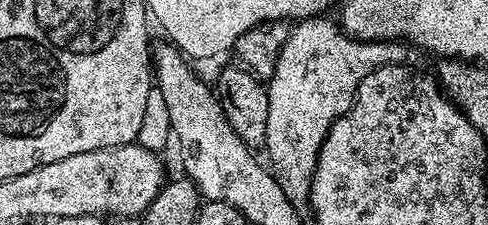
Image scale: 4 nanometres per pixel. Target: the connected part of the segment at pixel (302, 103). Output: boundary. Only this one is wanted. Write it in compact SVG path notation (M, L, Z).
M331 17L300 19L287 32L277 65L266 84L269 125L265 125L265 152L285 189L285 197L302 208L311 194L311 174L327 130L353 105L357 89L373 69L403 63L398 46L351 38Z

